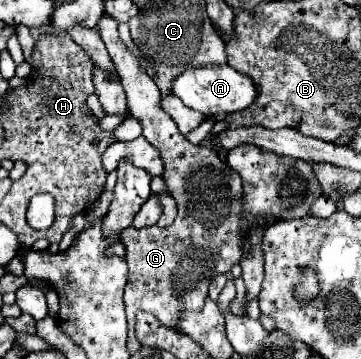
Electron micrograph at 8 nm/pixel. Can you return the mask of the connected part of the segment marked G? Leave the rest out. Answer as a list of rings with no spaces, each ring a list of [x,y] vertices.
[[[101,16],[97,32],[107,46],[107,52],[111,52],[111,60],[125,88],[131,114],[141,120],[143,136],[161,150],[165,162],[163,180],[171,188],[171,196],[177,200],[179,208],[175,222],[167,228],[127,228],[121,234],[119,240],[127,248],[129,262],[125,308],[141,308],[155,314],[157,320],[161,320],[165,326],[177,328],[179,312],[201,310],[211,278],[225,274],[241,260],[241,180],[225,162],[219,160],[215,150],[195,146],[179,134],[173,118],[159,106],[161,94],[153,78],[121,42],[117,22],[111,20],[111,16]]]

